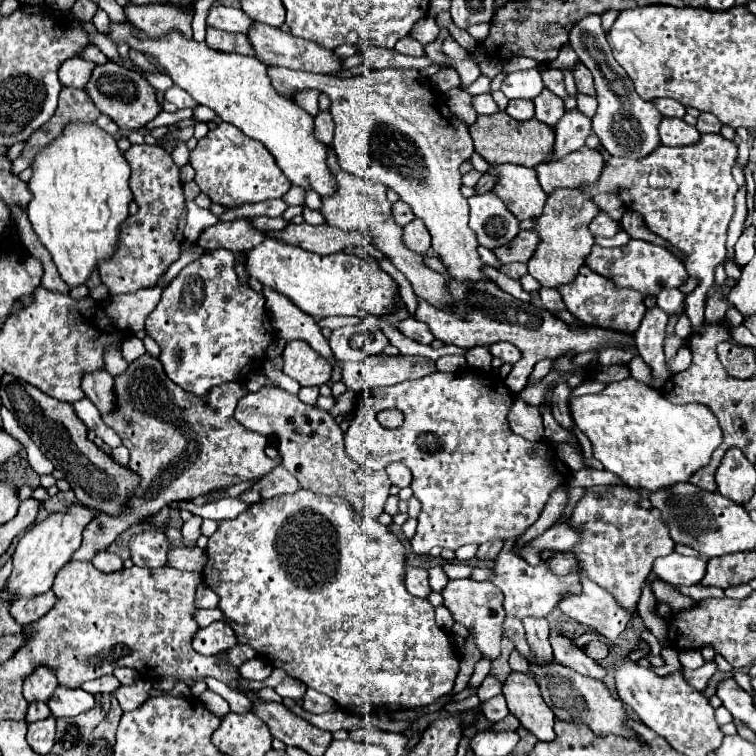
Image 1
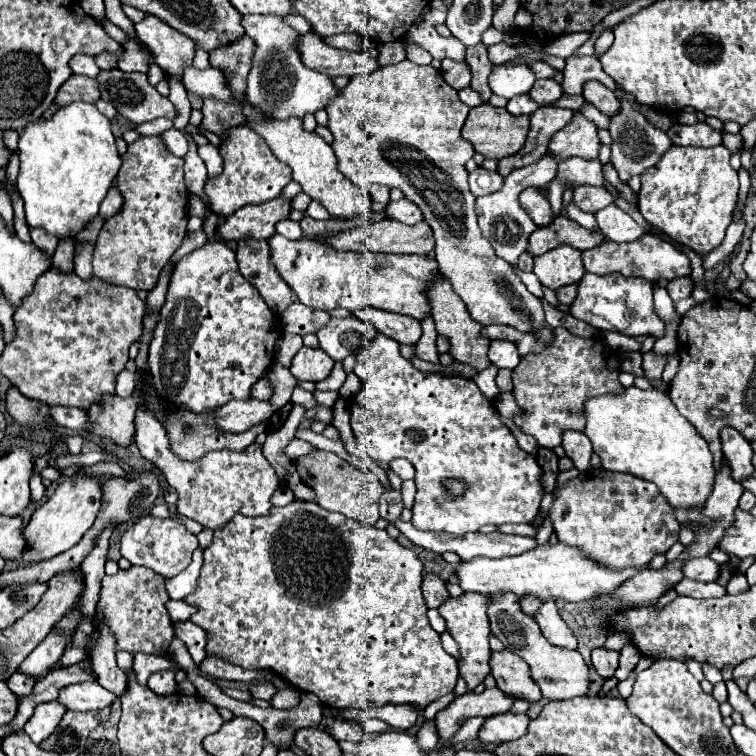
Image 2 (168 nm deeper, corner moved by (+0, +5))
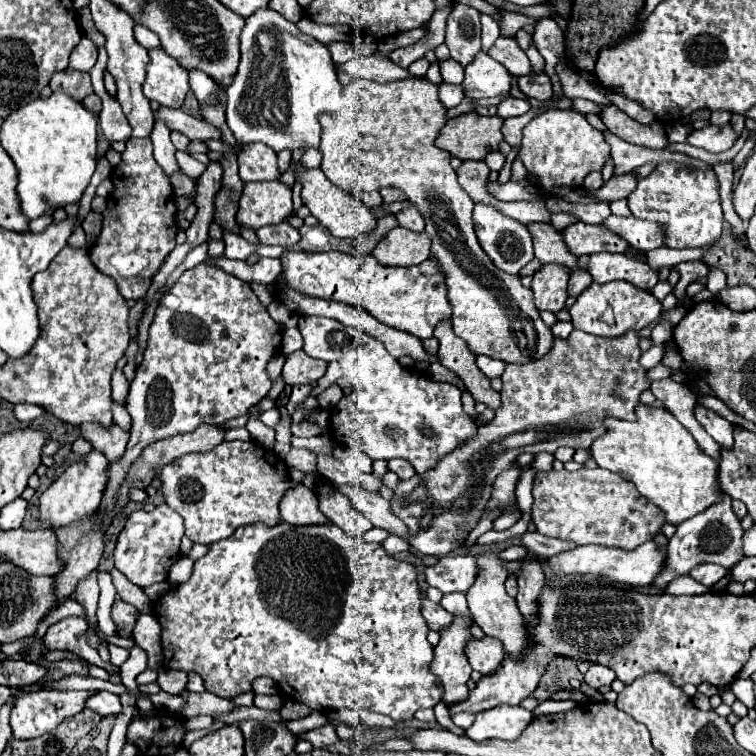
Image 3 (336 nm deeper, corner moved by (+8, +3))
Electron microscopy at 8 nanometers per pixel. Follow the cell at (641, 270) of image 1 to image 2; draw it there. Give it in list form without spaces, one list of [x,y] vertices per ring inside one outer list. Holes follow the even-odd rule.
[[[644,234],[638,240],[624,242],[624,244],[604,240],[602,244],[594,246],[590,250],[584,250],[582,252],[582,262],[584,262],[584,268],[588,272],[594,272],[594,274],[618,272],[626,278],[644,278],[648,282],[658,282],[660,278],[672,280],[672,278],[690,274],[690,260],[686,258],[686,254],[682,254],[670,242],[666,242],[666,240],[662,240],[660,236],[654,236],[654,234]]]

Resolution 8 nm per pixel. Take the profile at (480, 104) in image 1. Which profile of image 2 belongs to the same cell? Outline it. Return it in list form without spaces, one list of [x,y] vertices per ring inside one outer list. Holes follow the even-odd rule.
[[[464,88],[464,90],[460,90],[458,96],[460,96],[460,100],[462,100],[464,104],[468,104],[470,108],[484,104],[484,100],[480,98],[480,94],[478,94],[476,90],[472,90],[472,88]]]

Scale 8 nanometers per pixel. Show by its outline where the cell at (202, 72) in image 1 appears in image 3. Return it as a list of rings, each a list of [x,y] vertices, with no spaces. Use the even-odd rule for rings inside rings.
[[[300,162],[296,164],[296,178],[302,182],[302,202],[308,206],[310,214],[324,226],[332,236],[336,238],[358,238],[362,234],[368,234],[376,228],[376,218],[374,214],[352,194],[346,190],[336,188],[320,168],[314,170],[304,170]]]

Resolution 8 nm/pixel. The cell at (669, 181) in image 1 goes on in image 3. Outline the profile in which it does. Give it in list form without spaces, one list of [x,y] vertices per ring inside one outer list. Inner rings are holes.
[[[664,162],[640,180],[638,188],[628,196],[632,216],[654,220],[666,228],[666,246],[670,248],[702,248],[718,240],[722,232],[722,208],[718,196],[718,180],[712,170],[698,170],[678,162]]]

